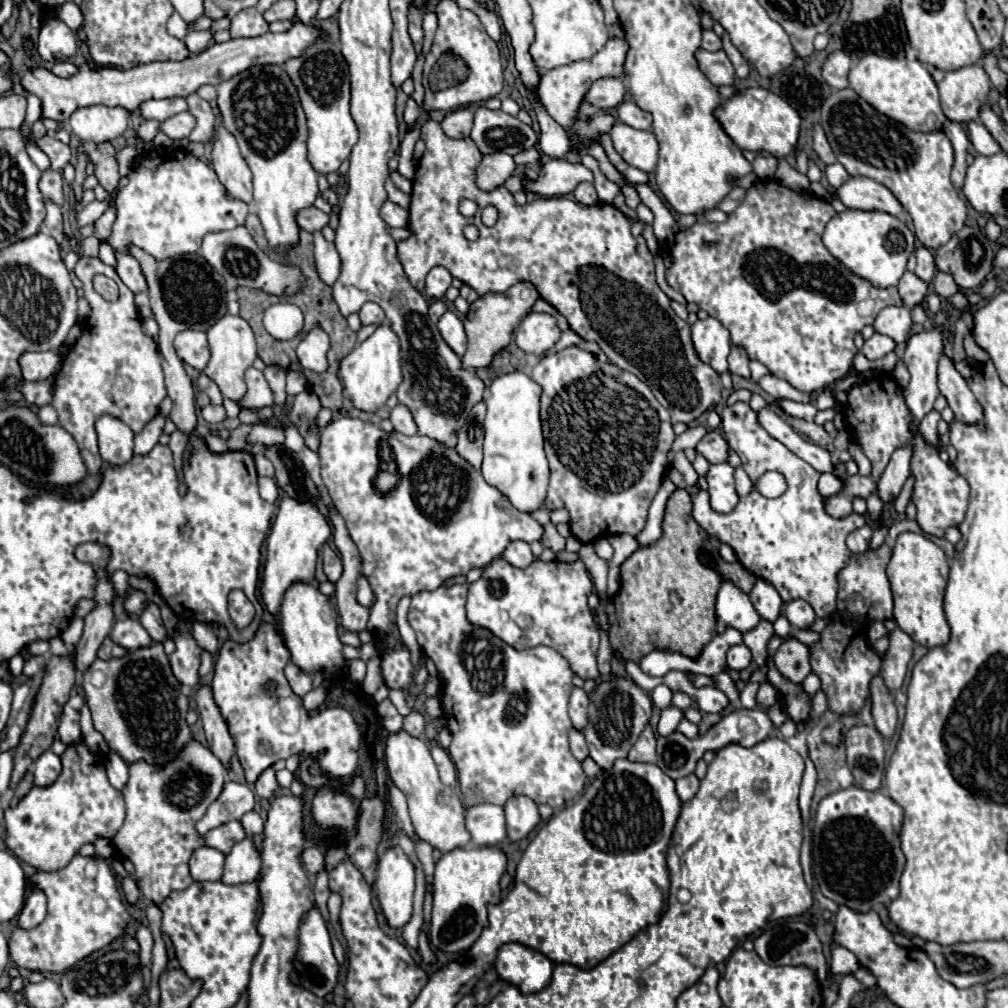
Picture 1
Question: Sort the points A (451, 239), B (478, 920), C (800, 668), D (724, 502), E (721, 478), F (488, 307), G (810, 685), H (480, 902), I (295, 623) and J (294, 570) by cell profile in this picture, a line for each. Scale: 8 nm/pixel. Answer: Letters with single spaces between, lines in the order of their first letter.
A
B H
C
D E
F
G
I
J

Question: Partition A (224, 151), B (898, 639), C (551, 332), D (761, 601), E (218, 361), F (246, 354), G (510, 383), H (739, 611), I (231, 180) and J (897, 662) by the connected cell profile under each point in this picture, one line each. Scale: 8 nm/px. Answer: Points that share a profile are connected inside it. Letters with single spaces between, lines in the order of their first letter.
A I
B J
C
D
E F
G
H

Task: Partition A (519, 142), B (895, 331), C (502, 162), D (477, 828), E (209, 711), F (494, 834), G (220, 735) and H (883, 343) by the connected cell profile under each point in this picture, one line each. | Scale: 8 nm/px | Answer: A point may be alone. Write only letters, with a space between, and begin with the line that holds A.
A
B
C
D F
E G
H

